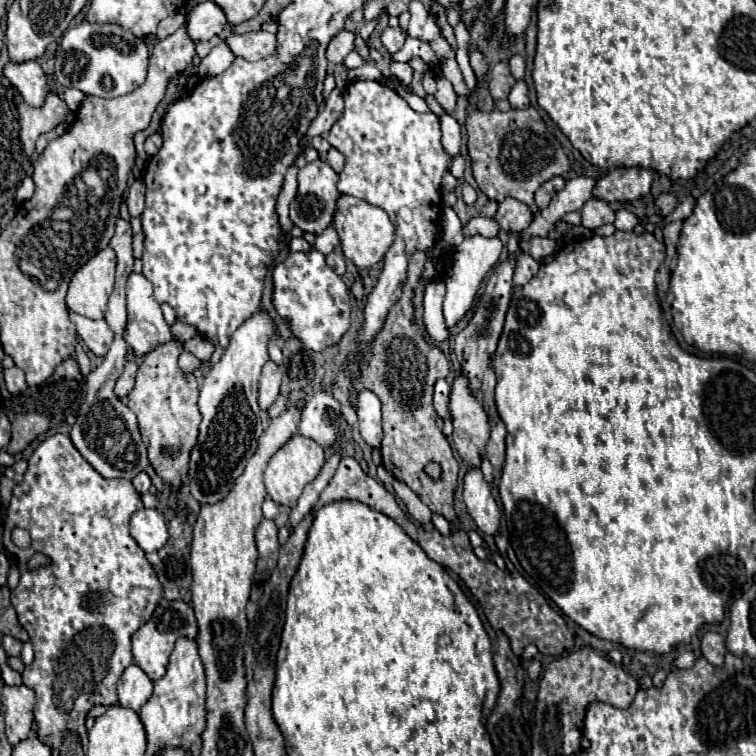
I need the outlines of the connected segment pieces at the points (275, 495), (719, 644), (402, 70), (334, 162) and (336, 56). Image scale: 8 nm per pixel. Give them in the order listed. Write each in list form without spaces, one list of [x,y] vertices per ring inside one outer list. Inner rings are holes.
[[[297,433],[293,435],[269,461],[265,473],[263,473],[263,479],[265,479],[265,487],[267,487],[267,493],[269,497],[279,503],[279,505],[287,505],[287,507],[295,507],[297,505],[297,499],[303,491],[303,487],[307,483],[311,483],[321,467],[325,463],[325,451],[321,445],[317,445],[313,439],[307,439],[305,435]]]
[[[707,631],[701,639],[701,653],[703,657],[715,665],[715,667],[721,667],[723,665],[723,657],[725,657],[725,639],[719,635],[719,633],[713,633],[713,631]]]
[[[391,63],[391,75],[397,77],[403,85],[409,85],[413,69],[411,69],[409,63]]]
[[[329,149],[329,153],[327,153],[327,157],[325,157],[325,163],[327,165],[331,165],[337,173],[341,173],[343,171],[343,155],[337,151],[337,149]]]
[[[341,31],[339,35],[335,35],[331,39],[331,43],[327,45],[327,61],[333,65],[343,63],[345,55],[353,51],[353,39],[355,39],[355,35],[349,31]]]

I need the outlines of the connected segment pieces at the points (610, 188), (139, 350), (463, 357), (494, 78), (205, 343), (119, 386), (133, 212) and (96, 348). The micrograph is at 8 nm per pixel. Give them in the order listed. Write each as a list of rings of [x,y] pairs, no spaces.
[[[619,167],[597,181],[593,195],[609,203],[635,201],[639,197],[645,197],[651,191],[651,185],[655,179],[657,179],[657,171],[653,169]]]
[[[131,273],[127,279],[127,327],[123,339],[129,347],[129,353],[133,353],[133,357],[145,357],[151,351],[155,351],[155,347],[173,341],[171,329],[163,319],[161,305],[153,297],[153,285],[143,275],[137,273]]]
[[[513,257],[513,263],[511,263],[511,259],[507,259],[493,269],[491,277],[487,279],[485,293],[479,297],[479,301],[475,305],[475,313],[473,313],[469,325],[455,337],[455,355],[461,365],[461,373],[469,379],[469,389],[473,391],[473,395],[481,393],[483,373],[487,369],[491,355],[495,353],[495,347],[497,347],[497,341],[499,341],[499,335],[503,329],[505,311],[507,311],[507,305],[511,299],[511,289],[513,289],[513,265],[515,265],[515,257]]]
[[[507,63],[495,65],[491,71],[491,95],[493,95],[493,99],[507,97],[513,85],[515,85],[515,79],[509,71],[509,65]]]
[[[199,335],[189,339],[183,345],[183,348],[185,351],[197,355],[199,359],[209,359],[211,353],[213,353],[213,343],[209,339],[205,339],[205,337],[199,337]]]
[[[129,361],[125,365],[125,371],[121,373],[121,377],[115,383],[115,397],[119,397],[119,399],[121,397],[127,397],[127,393],[135,385],[135,373],[137,373],[137,365],[135,365],[135,361]]]
[[[135,179],[127,191],[127,207],[129,207],[129,215],[131,217],[139,217],[143,213],[145,207],[145,187],[143,181]]]
[[[69,313],[69,319],[75,323],[79,337],[83,339],[83,343],[89,347],[89,351],[97,357],[105,357],[109,351],[109,345],[115,339],[115,333],[111,331],[111,327],[107,327],[105,319],[93,321],[87,317],[81,317],[77,313]]]

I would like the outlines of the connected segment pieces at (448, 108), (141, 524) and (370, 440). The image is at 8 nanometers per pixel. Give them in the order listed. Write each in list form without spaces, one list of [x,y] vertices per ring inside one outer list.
[[[439,79],[435,99],[437,99],[437,103],[441,105],[441,109],[445,113],[451,113],[455,109],[455,99],[457,99],[457,95],[453,91],[453,85],[449,81],[445,81],[445,79]]]
[[[139,509],[131,515],[131,537],[145,553],[157,551],[167,543],[167,523],[157,509]]]
[[[359,391],[357,395],[359,431],[367,445],[379,449],[381,445],[381,401],[373,391]]]

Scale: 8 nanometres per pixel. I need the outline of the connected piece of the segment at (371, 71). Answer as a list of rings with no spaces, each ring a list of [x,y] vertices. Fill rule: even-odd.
[[[365,63],[363,67],[359,67],[359,69],[351,69],[351,73],[349,73],[349,79],[351,81],[359,81],[359,79],[373,79],[373,81],[383,81],[385,77],[383,77],[383,73],[373,65],[373,63]]]

